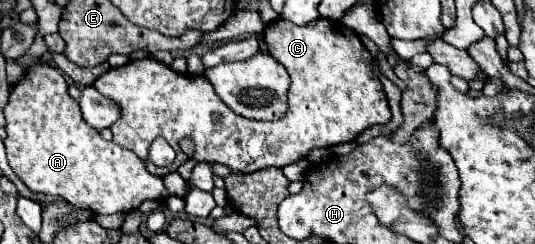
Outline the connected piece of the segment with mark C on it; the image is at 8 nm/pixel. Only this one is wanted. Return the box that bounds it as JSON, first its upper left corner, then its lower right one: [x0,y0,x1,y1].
[93,18,391,178]

